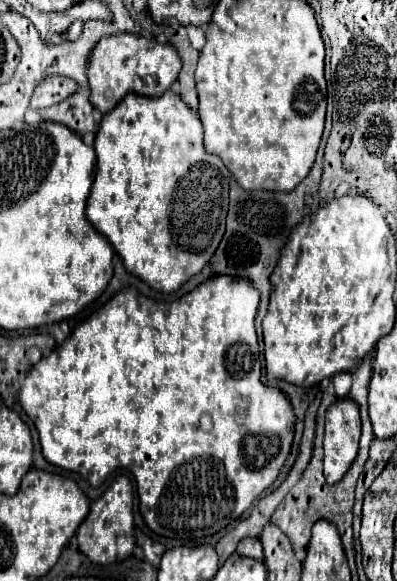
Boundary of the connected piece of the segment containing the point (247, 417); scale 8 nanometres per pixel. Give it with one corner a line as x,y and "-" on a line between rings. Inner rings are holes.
212,276
170,304
158,304
132,286
120,290
64,344
42,356
18,390
18,400
40,434
44,458
78,472
92,486
100,486
118,468
132,472
146,524
166,538
198,544
238,520
278,478
296,420
288,398
260,382
254,328
258,300
250,280
236,276
-
208,420
212,426
206,426

